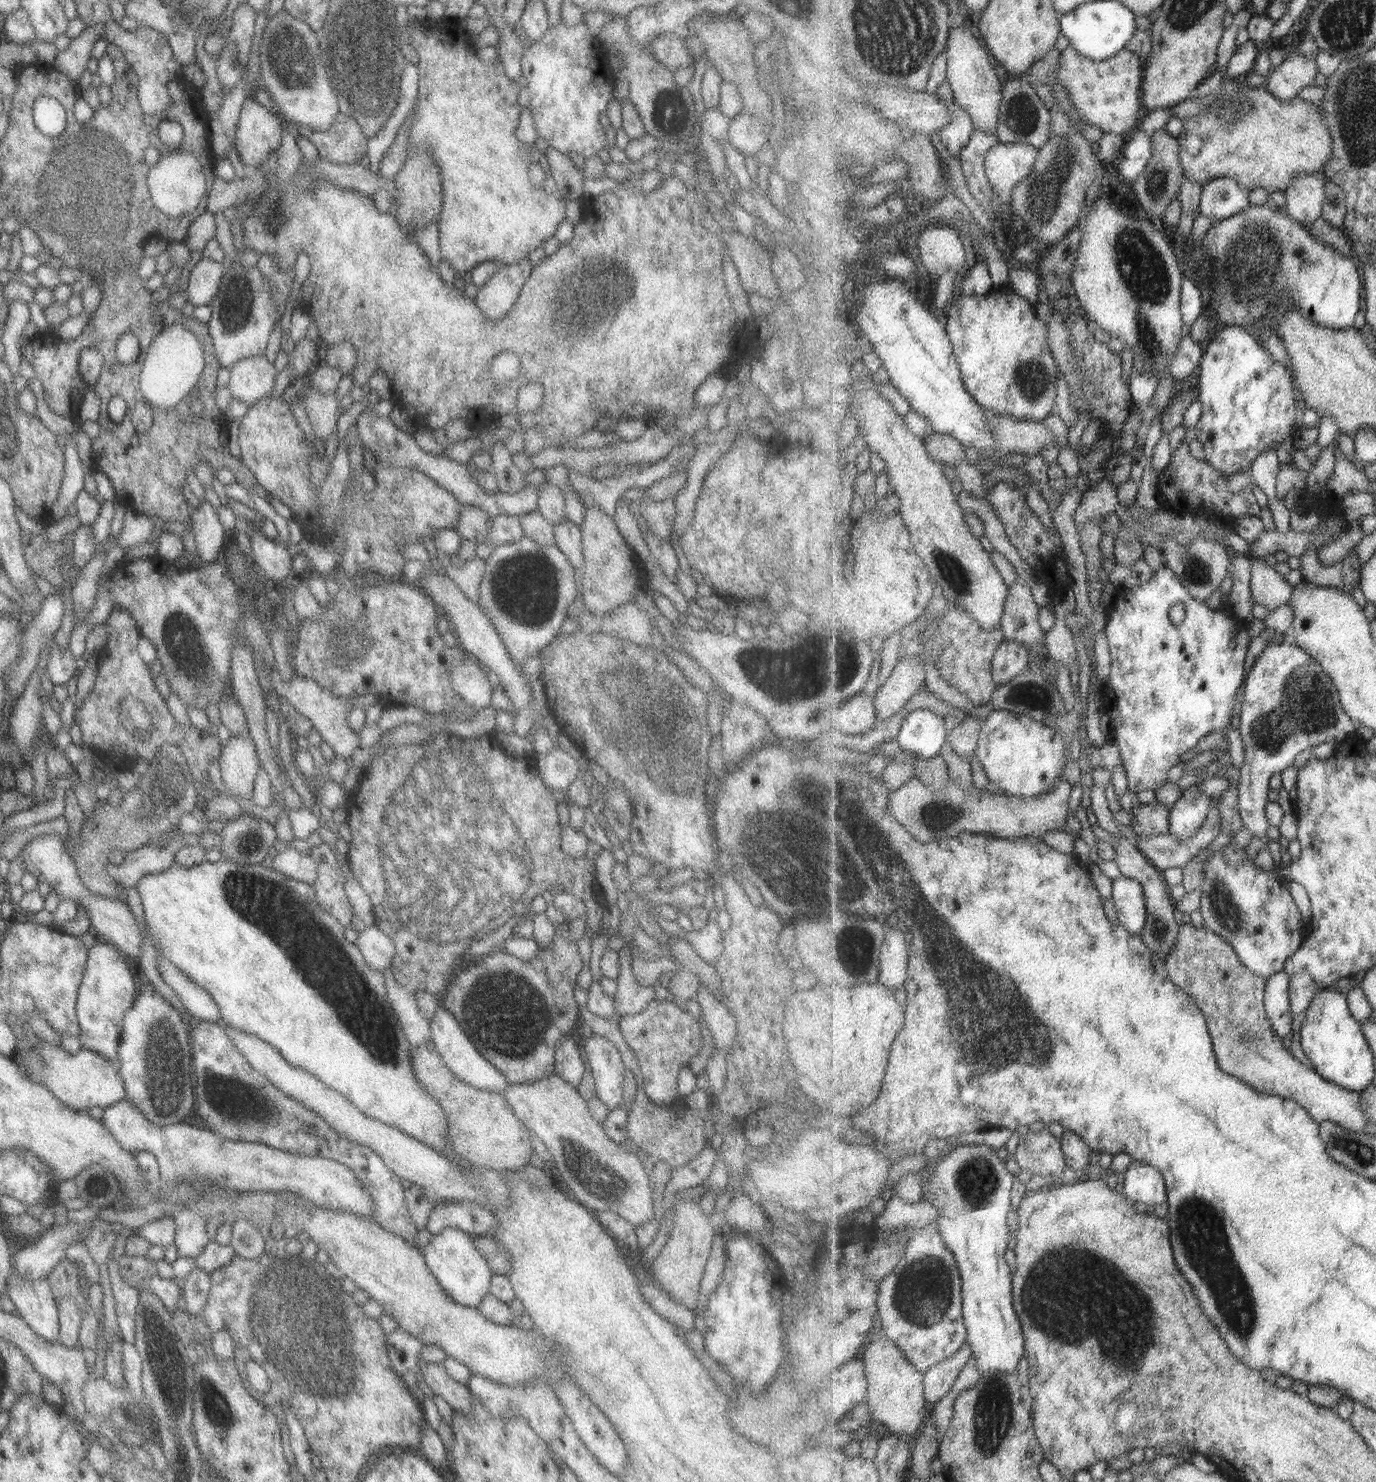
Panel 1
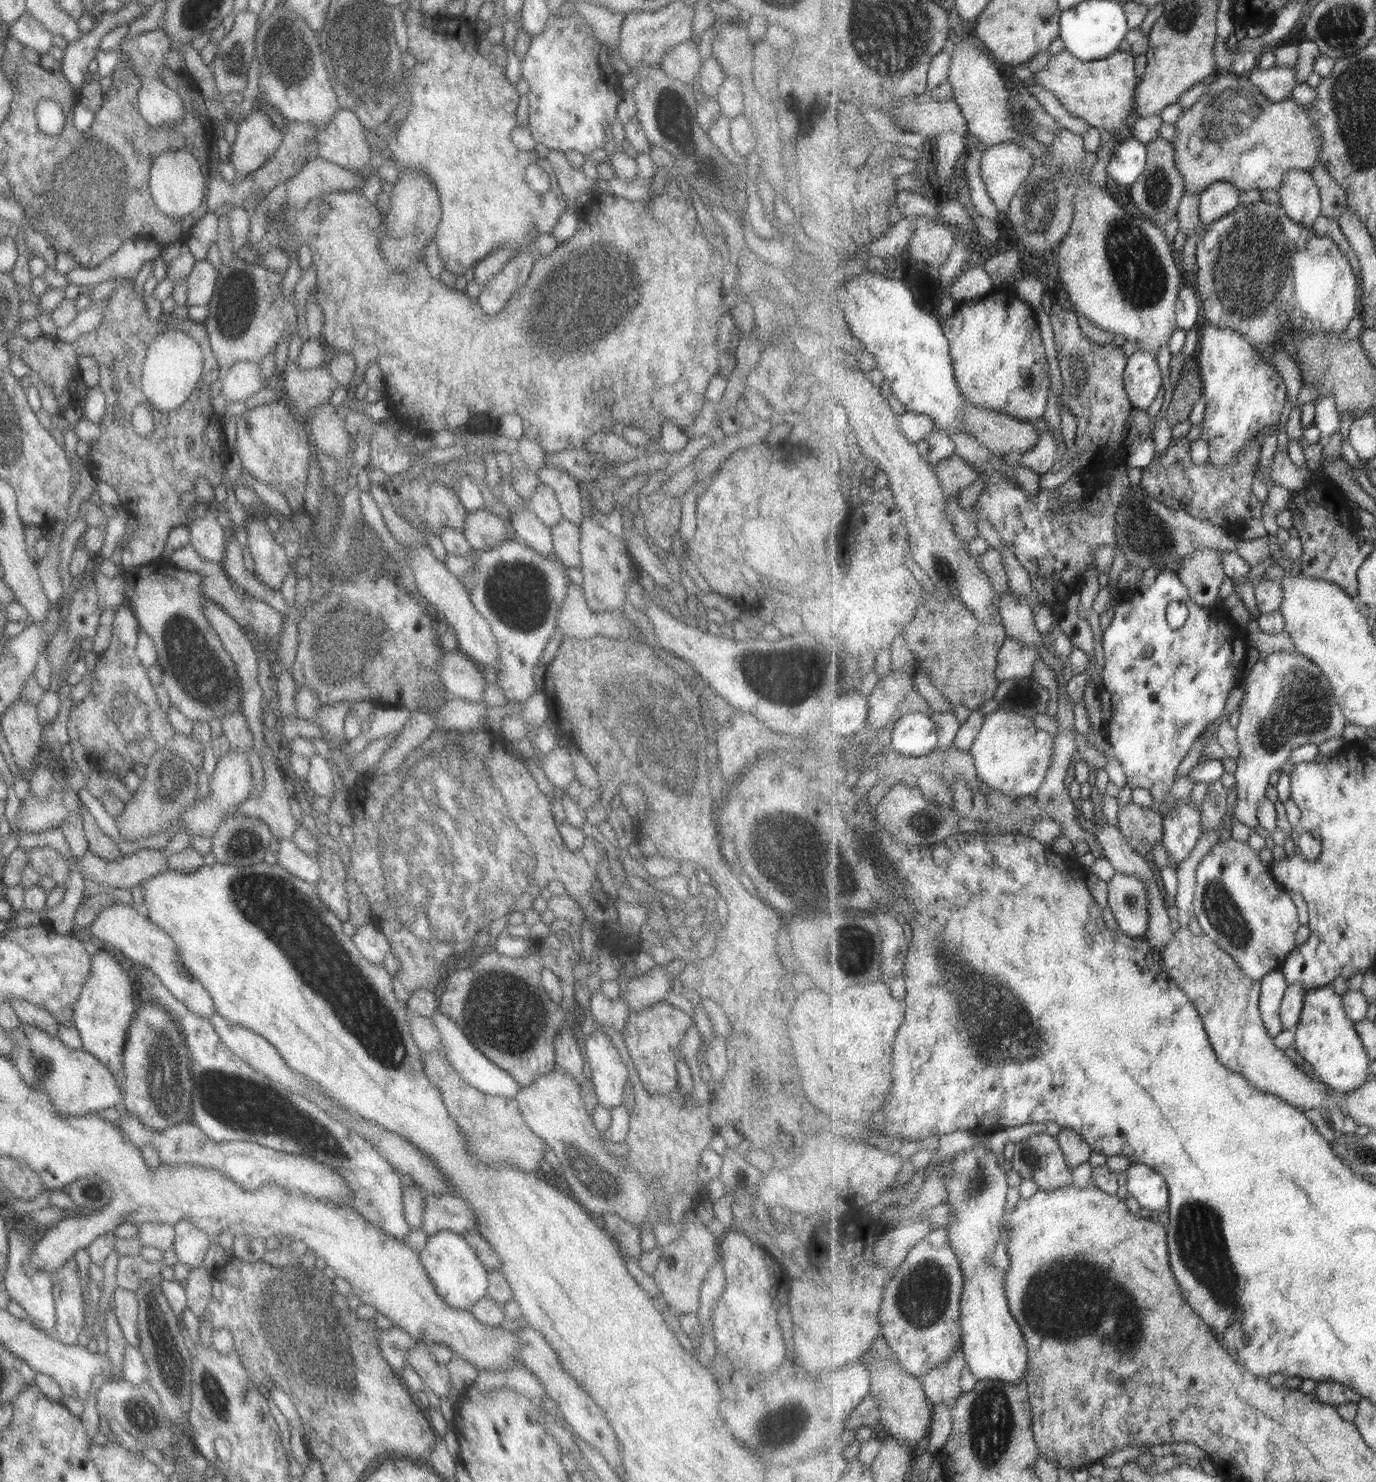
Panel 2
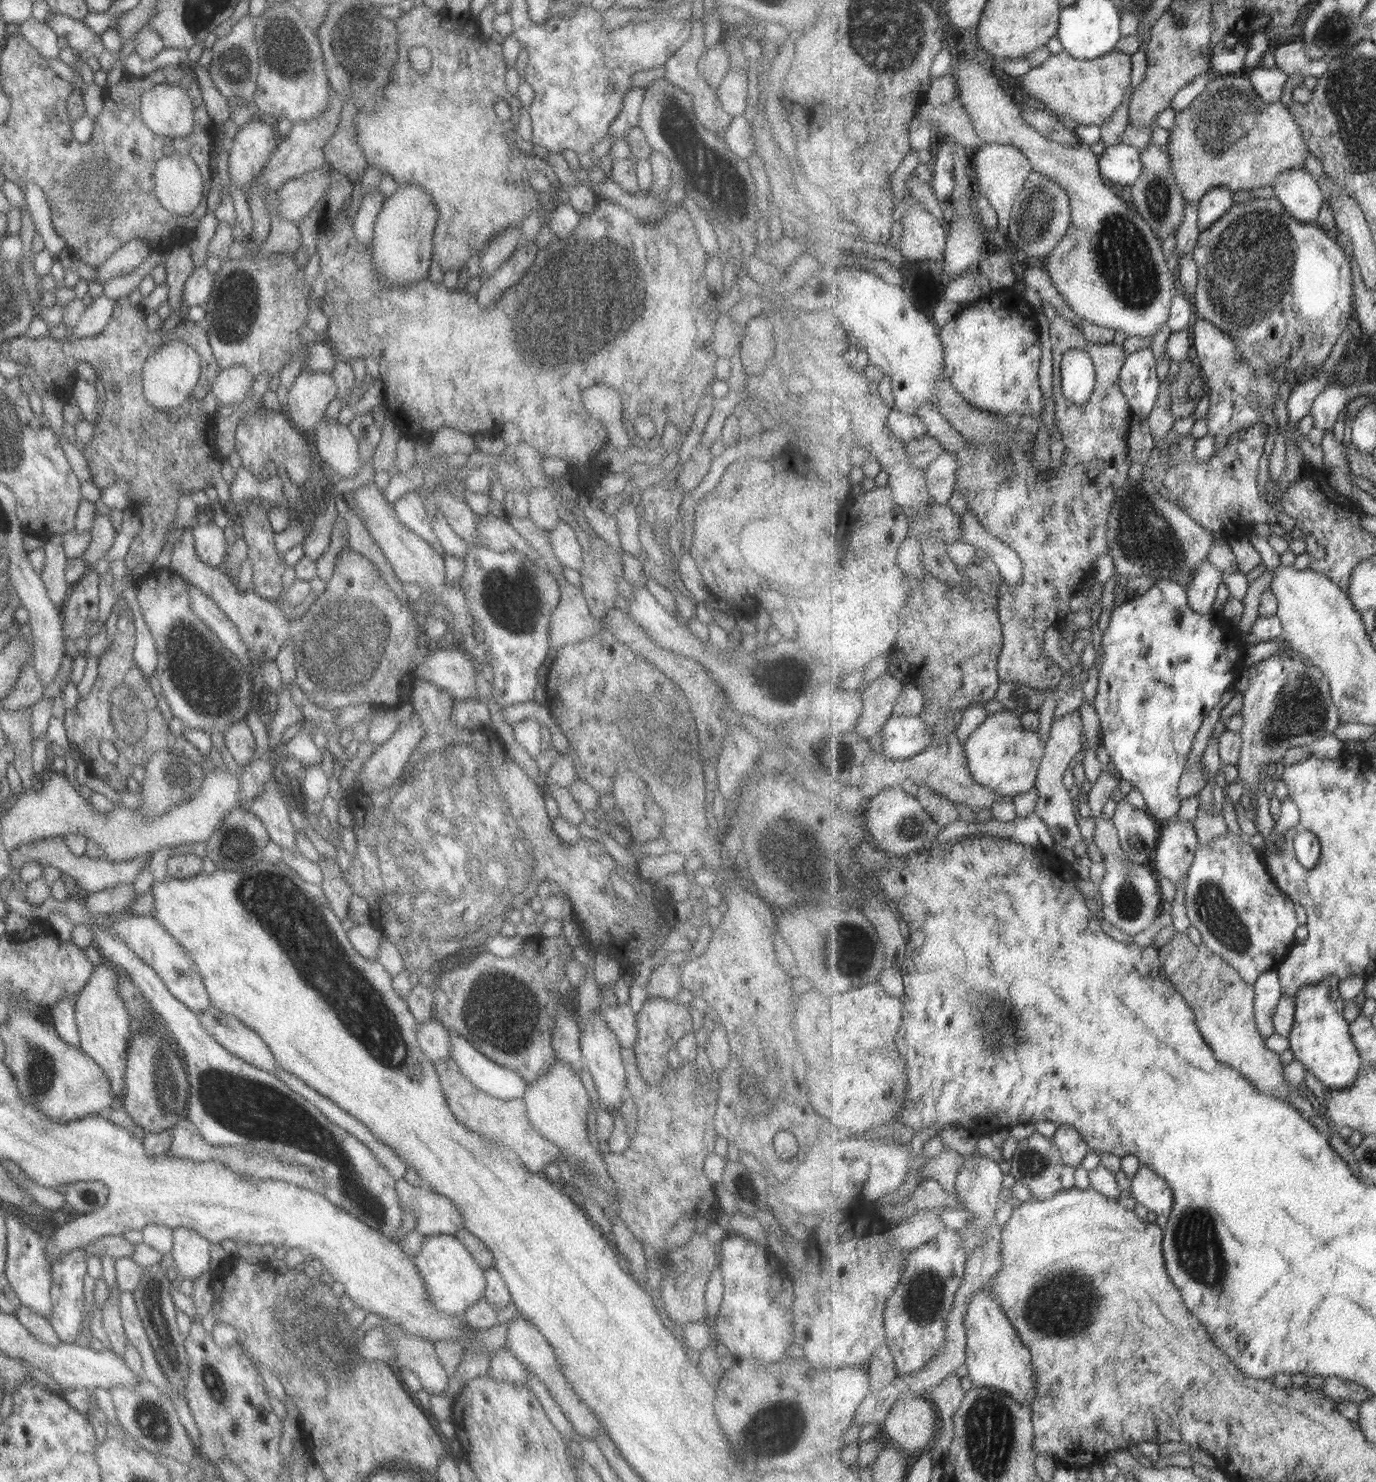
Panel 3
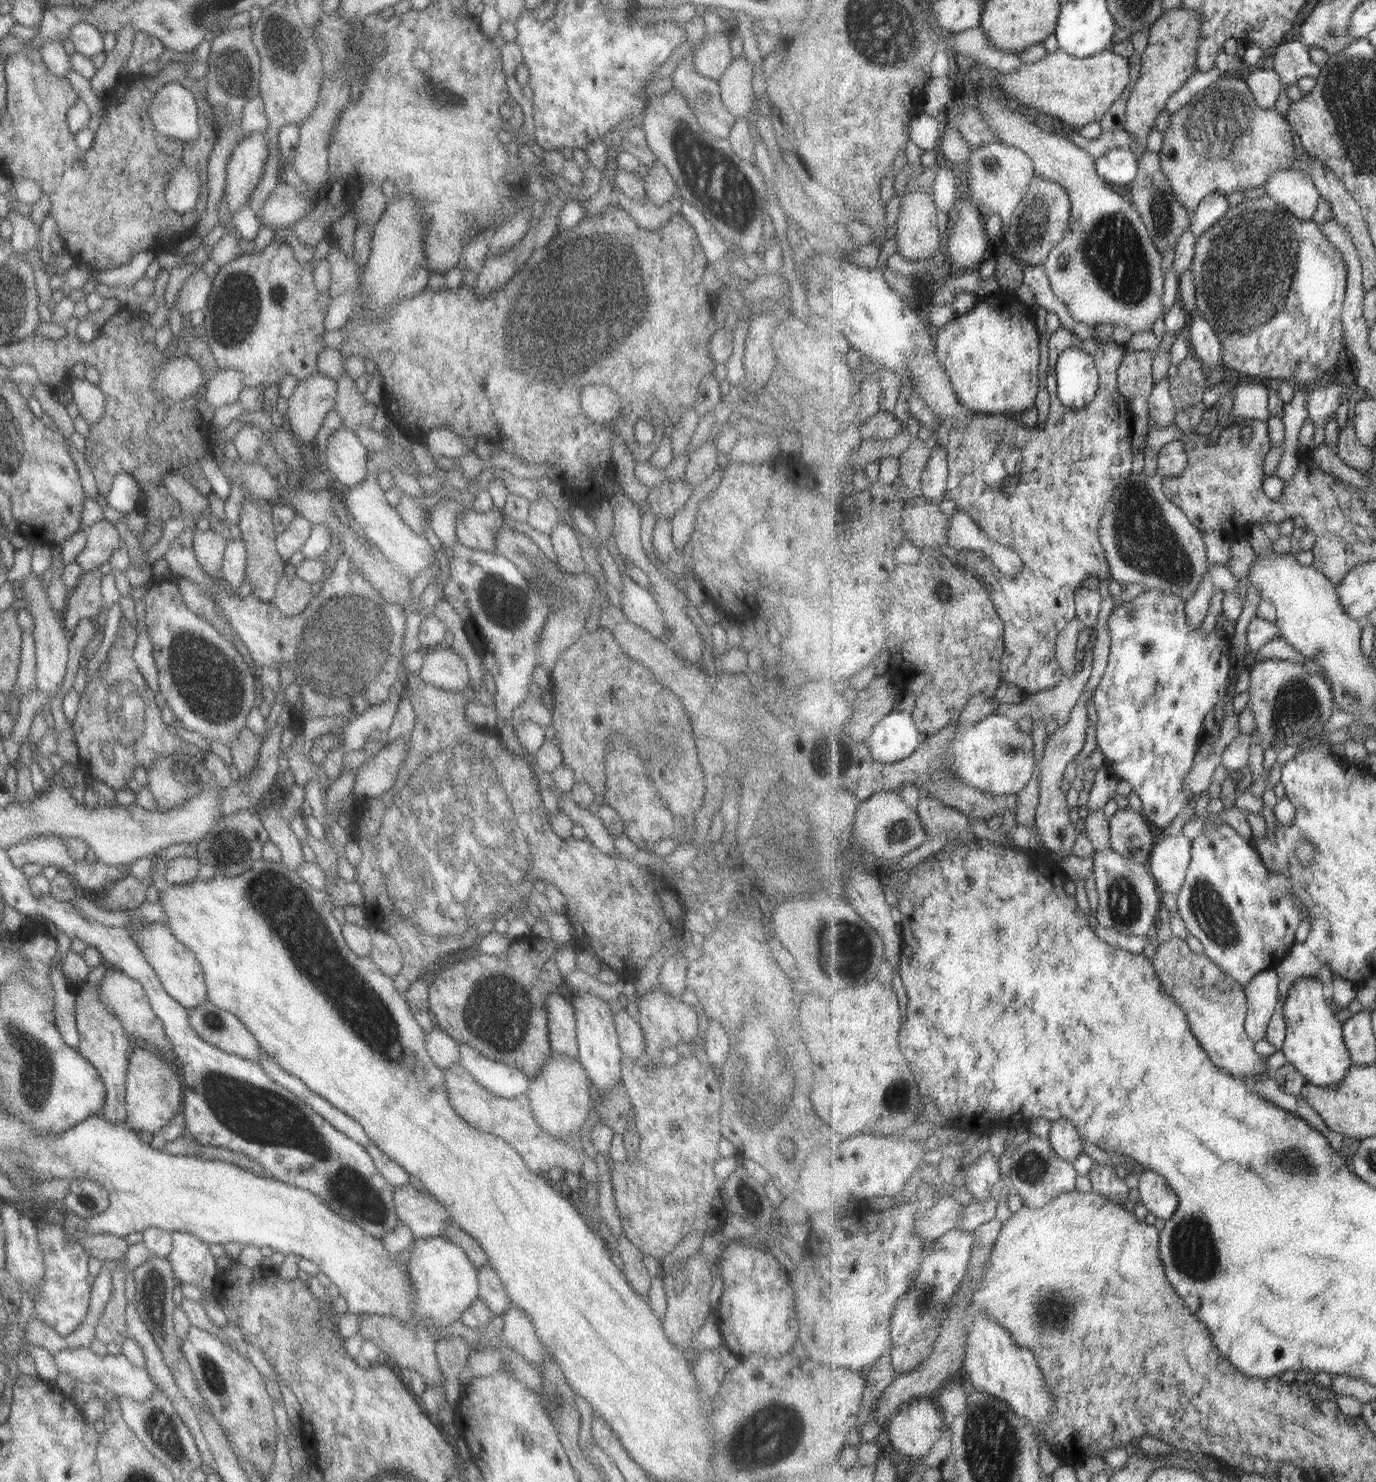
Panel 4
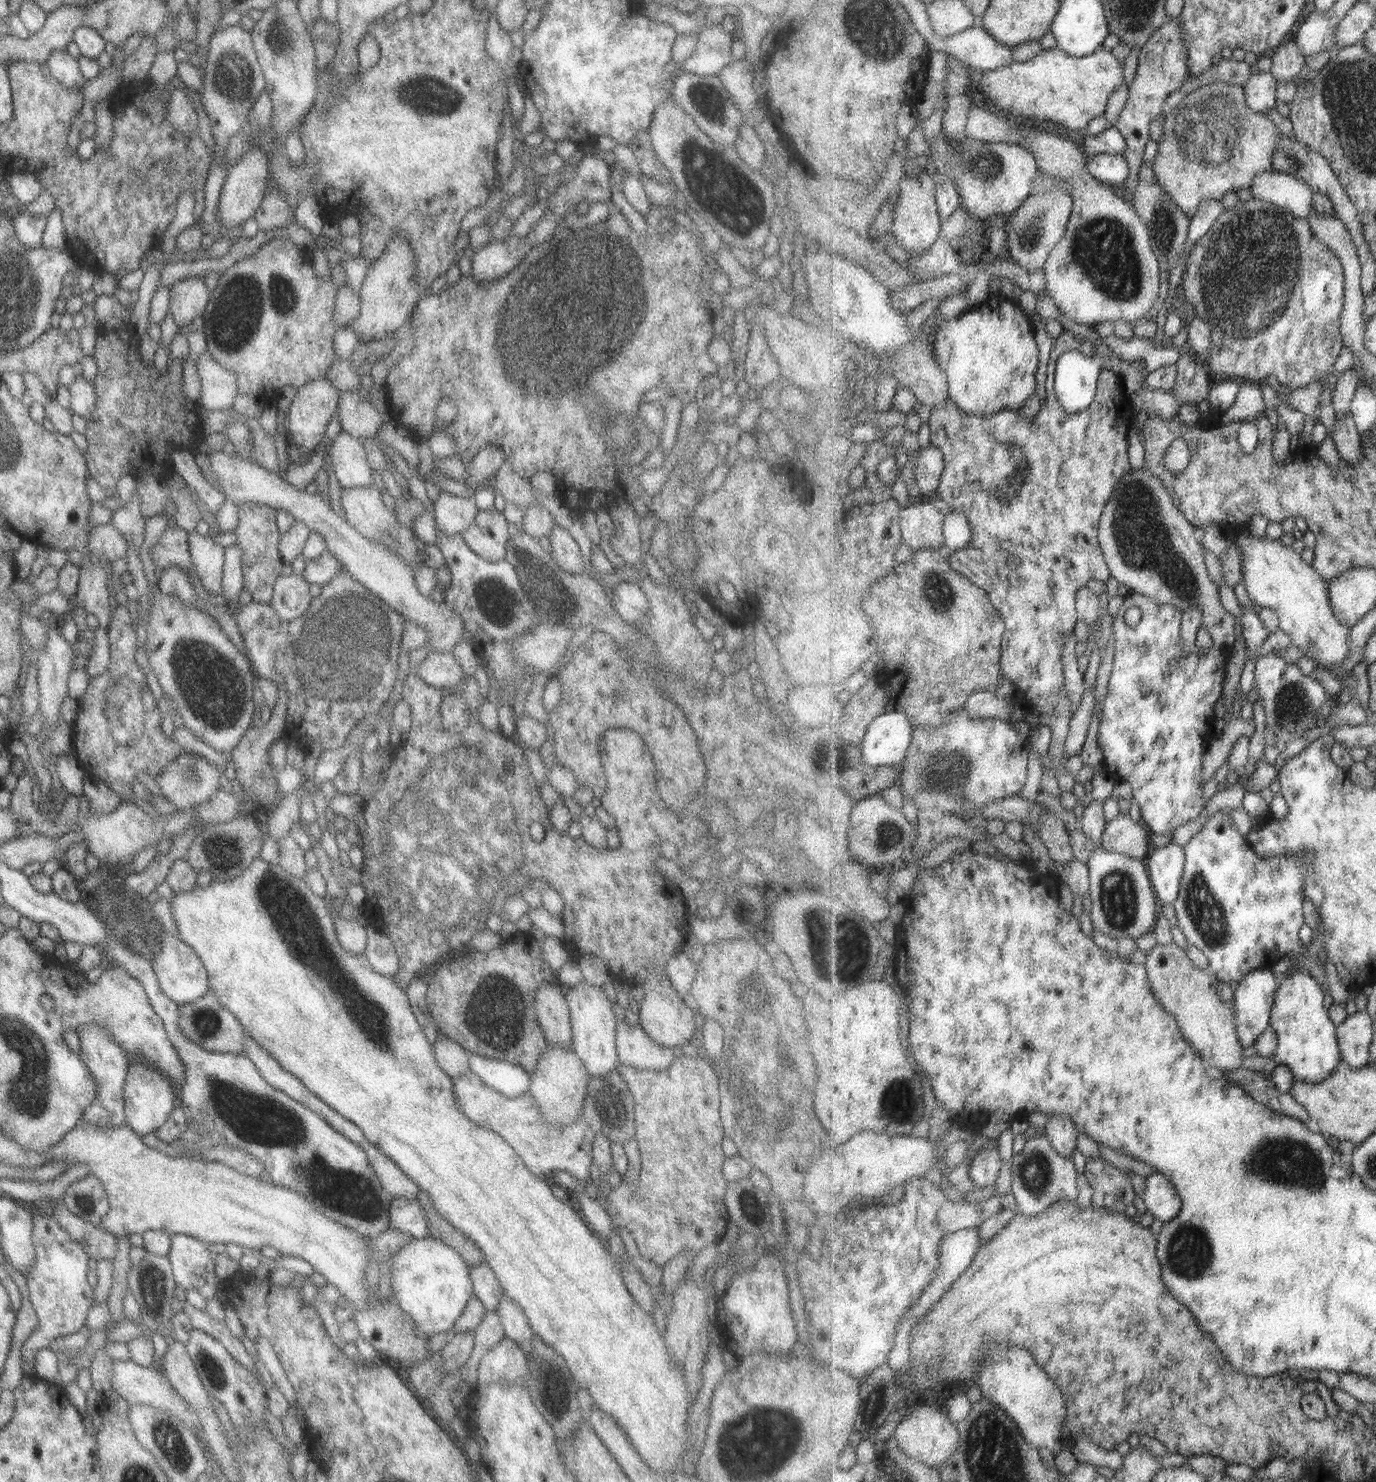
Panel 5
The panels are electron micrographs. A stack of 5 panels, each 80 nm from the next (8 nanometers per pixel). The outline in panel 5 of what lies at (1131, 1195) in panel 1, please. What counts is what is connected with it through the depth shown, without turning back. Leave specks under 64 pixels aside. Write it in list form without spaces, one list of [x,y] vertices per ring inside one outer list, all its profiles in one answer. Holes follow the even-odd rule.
[[[1154,1171],[1146,1177],[1145,1185],[1140,1206],[1163,1224],[1177,1219],[1184,1209],[1184,1199],[1179,1196],[1175,1183],[1166,1174]]]

